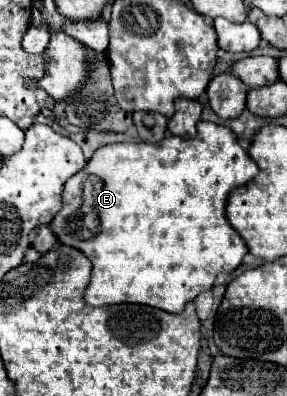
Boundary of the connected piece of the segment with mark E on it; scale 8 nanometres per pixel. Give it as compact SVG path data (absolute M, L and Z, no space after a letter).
M203 120L197 122L197 136L189 138L189 140L179 138L179 136L167 136L159 144L129 142L129 144L107 144L107 146L101 146L93 154L93 158L87 162L87 166L81 172L77 172L73 178L69 178L69 182L65 182L65 202L63 202L63 208L51 220L51 228L57 234L59 242L67 244L67 246L73 246L73 248L79 248L93 262L91 284L85 290L85 302L89 306L109 306L109 304L123 304L123 302L147 304L147 306L153 306L153 308L161 308L165 312L181 314L187 302L195 300L201 292L213 288L213 282L215 282L215 278L219 274L231 274L235 268L241 266L243 256L247 254L247 246L245 246L243 238L237 234L237 230L227 222L225 206L227 206L229 192L233 188L239 188L239 186L247 184L257 174L259 174L259 166L239 146L237 134L231 128L215 124L215 122L203 122Z

